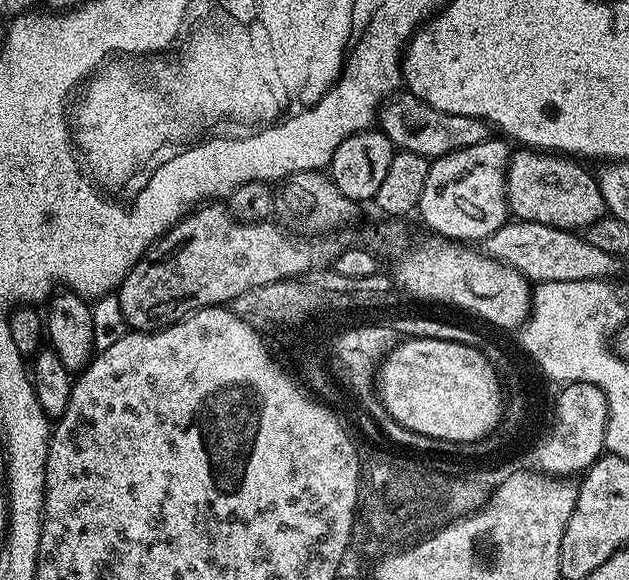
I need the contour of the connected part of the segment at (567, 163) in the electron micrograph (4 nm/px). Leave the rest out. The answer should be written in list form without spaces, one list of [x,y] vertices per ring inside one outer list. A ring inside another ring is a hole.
[[[536,149],[514,150],[509,156],[509,168],[505,170],[505,202],[508,214],[517,221],[542,223],[564,231],[576,232],[578,229],[589,227],[594,219],[600,219],[606,214],[607,208],[600,182],[595,175],[584,171],[580,165],[582,166],[580,162],[560,157],[555,153],[542,153]]]

